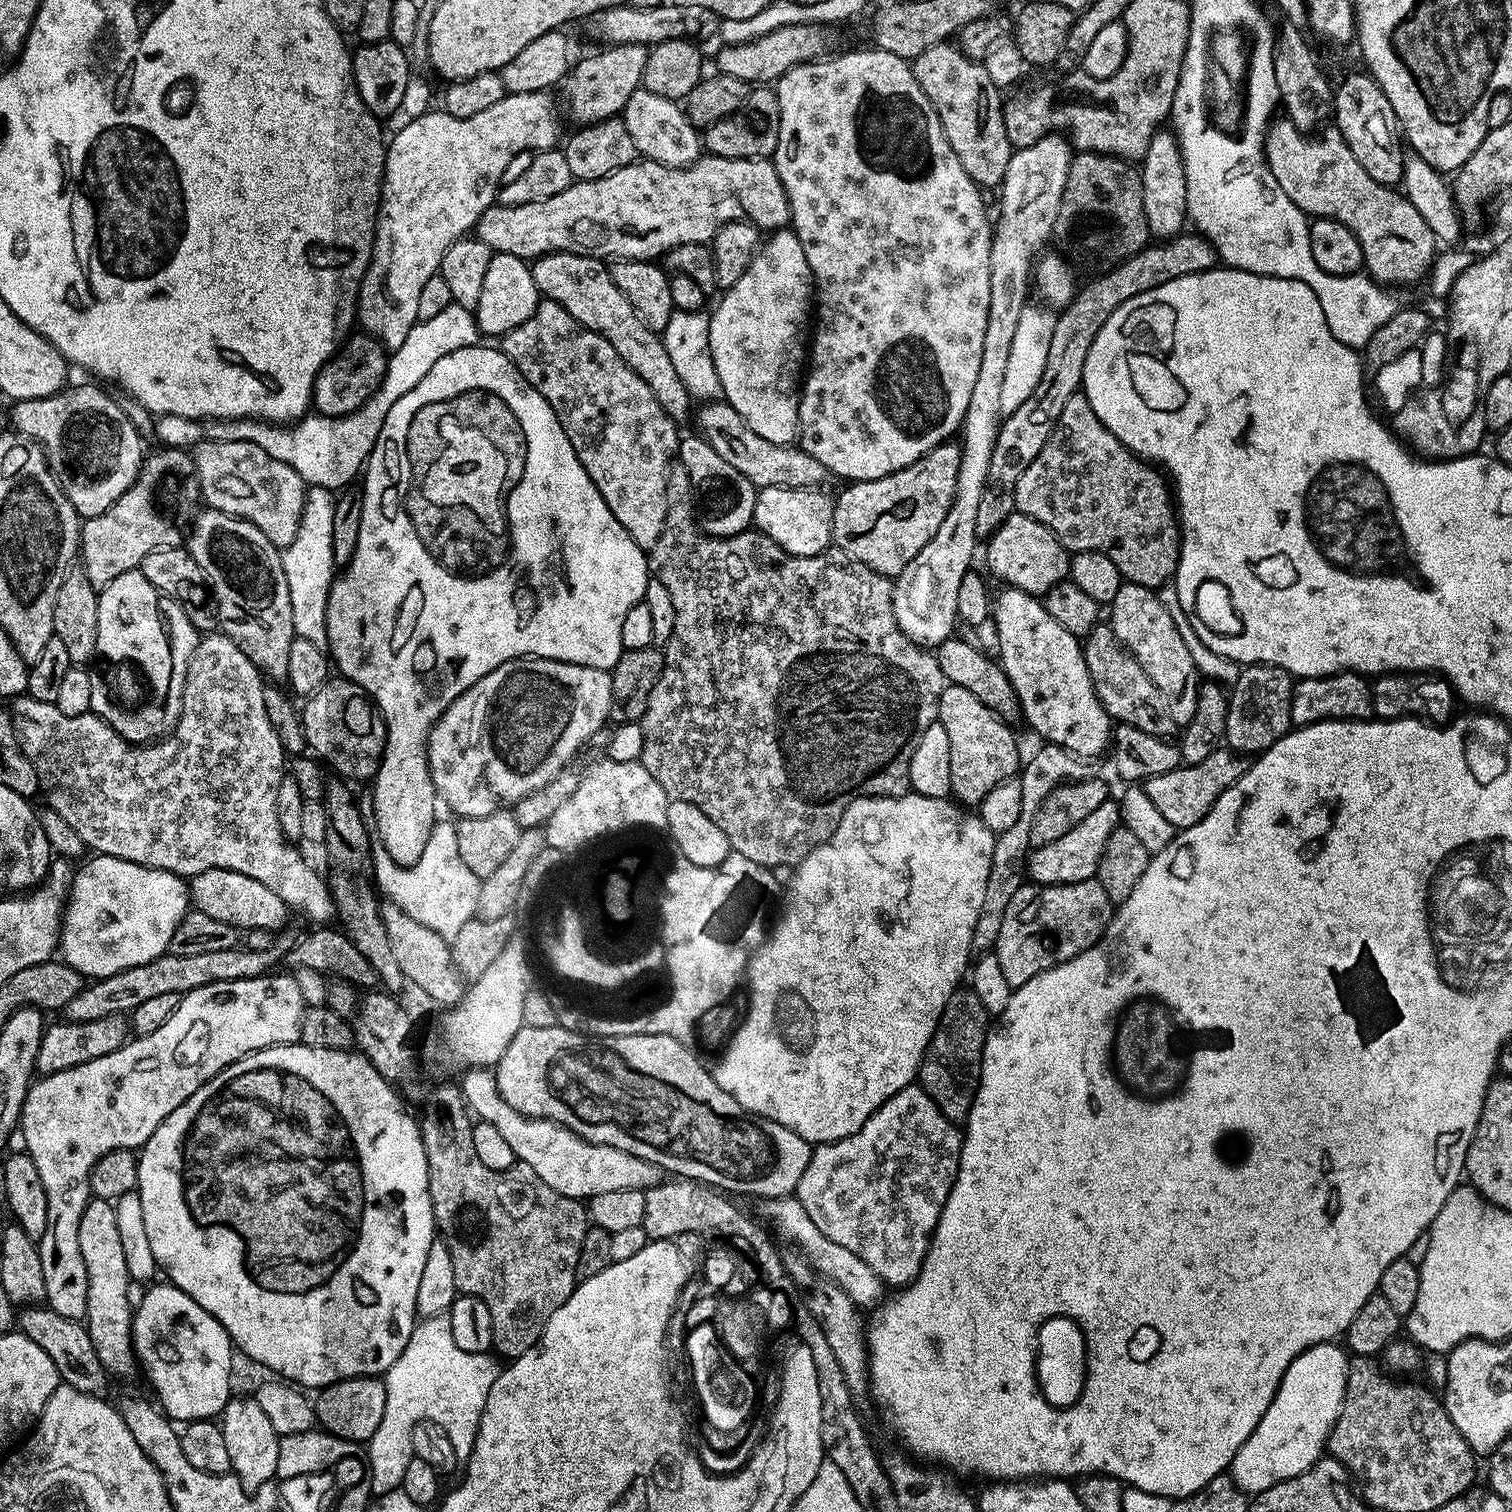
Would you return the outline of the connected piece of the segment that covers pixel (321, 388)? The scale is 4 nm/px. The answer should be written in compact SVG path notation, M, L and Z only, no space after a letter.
M367 334L349 335L335 356L322 366L312 387L312 404L321 416L338 417L358 410L376 393L388 369L389 353L379 340Z

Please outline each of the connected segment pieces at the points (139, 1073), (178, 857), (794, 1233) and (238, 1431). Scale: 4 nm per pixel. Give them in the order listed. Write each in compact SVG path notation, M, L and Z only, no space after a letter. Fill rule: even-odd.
M265 974L255 976L253 980L231 980L230 982L214 982L210 986L198 986L198 990L190 990L181 996L174 1014L170 1014L170 1018L166 1018L166 1022L162 1022L162 1026L158 1026L158 1030L154 1030L154 1034L136 1036L129 1039L118 1050L114 1050L114 1054L106 1054L102 1058L82 1062L82 1066L74 1066L70 1070L58 1070L49 1076L41 1075L39 1078L33 1079L32 1083L28 1085L24 1105L20 1108L18 1132L19 1135L24 1135L25 1145L23 1144L23 1147L34 1162L34 1166L38 1166L38 1178L42 1178L42 1190L46 1190L46 1234L42 1234L42 1238L38 1241L40 1257L42 1258L42 1278L46 1278L44 1300L47 1307L53 1308L58 1314L62 1314L62 1318L83 1321L86 1317L88 1283L86 1282L86 1262L82 1258L82 1250L78 1246L78 1225L82 1223L82 1210L86 1210L90 1199L88 1179L98 1162L98 1158L102 1158L102 1154L110 1154L110 1150L118 1150L119 1148L139 1150L143 1148L144 1143L150 1138L150 1134L154 1134L154 1130L158 1130L158 1126L162 1126L164 1119L170 1114L174 1114L174 1110L178 1110L178 1106L182 1106L182 1102L186 1102L186 1098L190 1098L190 1094L194 1094L210 1078L214 1078L226 1066L238 1062L249 1052L271 1048L273 1044L295 1044L299 1041L302 1018L306 1011L302 990L298 988L295 975L276 975Z
M208 634L203 637L197 643L194 654L190 658L188 663L188 673L184 679L184 694L180 697L182 702L182 710L180 711L180 720L176 723L176 727L168 733L166 738L161 738L151 744L131 744L126 738L122 738L114 729L105 722L102 718L93 716L91 714L86 716L71 716L70 714L62 714L62 710L58 710L55 704L47 704L46 702L38 702L34 697L30 695L17 696L11 701L10 711L12 714L12 721L16 727L16 733L20 739L20 745L22 750L26 754L26 758L30 758L30 762L38 770L38 778L40 779L40 787L42 789L43 795L48 795L48 801L46 801L47 807L53 808L58 814L62 814L62 818L66 818L66 822L70 822L70 826L74 826L74 830L78 830L78 838L82 838L82 842L86 845L93 853L99 854L101 856L113 856L114 858L122 858L126 862L134 862L135 864L141 864L147 868L161 868L167 872L174 872L177 876L183 876L185 878L191 878L202 874L202 870L214 870L215 868L225 868L226 870L238 870L238 874L246 874L250 878L258 878L258 882L262 882L262 886L270 886L270 890L274 890L274 894L278 894L278 898L282 898L282 902L288 905L289 909L296 910L298 908L300 911L305 912L312 920L317 920L315 923L320 926L327 925L328 920L331 916L335 917L337 915L336 901L332 898L332 890L327 879L324 880L311 868L310 865L304 861L304 856L302 853L293 846L288 837L284 835L282 826L280 825L280 819L278 818L278 788L280 783L284 781L286 775L286 760L284 764L284 759L286 759L286 753L282 742L278 738L278 734L274 730L274 726L270 722L270 718L266 718L266 702L262 702L262 694L266 687L265 681L262 679L260 671L252 665L250 658L246 658L246 654L242 654L242 650L238 650L238 646L234 643L229 636L223 634Z
M795 1195L764 1200L762 1206L764 1206L765 1218L792 1243L789 1245L795 1246L804 1253L805 1258L812 1263L812 1268L819 1276L824 1277L825 1280L834 1281L839 1288L846 1290L848 1297L857 1306L868 1310L885 1299L886 1285L878 1278L878 1274L874 1274L874 1270L870 1270L870 1266L866 1266L866 1262L862 1262L858 1254L846 1250L846 1246L838 1246L838 1242L830 1242L830 1238L826 1238L826 1234L822 1234L818 1226L814 1226L810 1214L806 1214L802 1202L797 1200Z
M251 1395L238 1396L229 1399L219 1426L222 1438L226 1438L226 1450L230 1454L231 1475L240 1479L249 1494L255 1494L258 1489L269 1483L268 1479L276 1476L280 1436L274 1430L274 1426L270 1426L262 1406L258 1406L255 1398Z

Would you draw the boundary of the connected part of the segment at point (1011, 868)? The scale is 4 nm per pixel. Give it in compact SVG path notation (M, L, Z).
M1047 742L1039 745L1041 748L1032 757L1023 761L1018 772L1018 779L1022 786L1022 814L1010 830L999 833L994 846L994 858L990 866L990 878L986 878L986 898L982 902L982 910L978 914L978 926L974 926L973 949L980 954L988 954L995 949L998 942L998 932L1002 930L1002 918L1006 906L1010 906L1010 898L1020 889L1026 880L1026 869L1032 843L1030 842L1030 826L1032 816L1038 814L1042 802L1048 794L1059 784L1066 784L1073 780L1085 779L1085 761L1077 758L1067 748L1060 748L1057 744Z

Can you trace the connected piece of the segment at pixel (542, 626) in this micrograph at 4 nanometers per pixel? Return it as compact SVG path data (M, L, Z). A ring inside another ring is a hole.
M484 347L454 350L454 354L438 358L430 374L426 374L426 378L422 378L422 382L418 382L418 386L414 386L410 394L402 394L402 398L398 398L398 402L390 406L390 414L386 414L386 422L382 422L378 442L372 455L368 457L366 471L362 476L364 501L358 546L354 550L352 561L333 579L328 599L327 651L330 653L331 663L335 671L336 668L340 671L337 673L343 679L358 685L360 691L376 705L380 715L386 718L384 757L380 760L380 769L371 781L372 804L376 810L376 826L384 842L383 851L390 854L393 863L405 866L416 864L422 858L422 852L430 842L432 827L438 822L438 797L432 781L432 767L427 761L428 735L441 714L463 692L470 690L474 682L486 678L490 670L511 660L561 660L611 670L624 651L622 622L628 611L643 601L650 579L645 549L637 546L622 522L618 522L618 518L610 514L610 506L606 506L590 474L586 474L582 462L578 462L578 454L574 454L574 446L570 446L570 438L566 438L550 402L546 402L546 398L542 398L542 394L538 394L538 390L534 390L534 386L530 386L526 378L522 378L514 362L510 362L510 358L506 358L499 347Z

